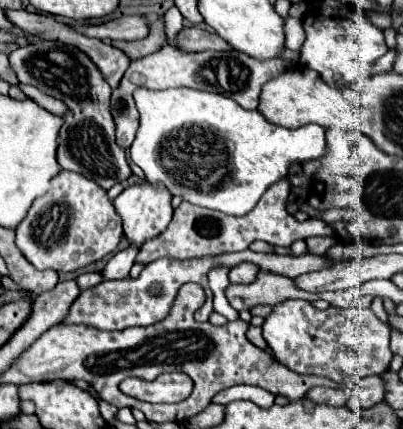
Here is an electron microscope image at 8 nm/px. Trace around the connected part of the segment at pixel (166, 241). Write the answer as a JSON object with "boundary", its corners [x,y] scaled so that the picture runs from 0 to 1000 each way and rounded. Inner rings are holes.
{"boundary":[[[697,417],[677,436],[667,436],[648,459],[648,469],[638,473],[638,483],[603,506],[558,501],[474,473],[449,473],[439,487],[439,524],[429,510],[429,524],[419,524],[395,552],[385,552],[385,562],[365,562],[360,576],[350,576],[350,585],[340,590],[335,613],[365,618],[395,599],[479,604],[509,594],[548,594],[568,585],[608,585],[638,557],[687,576],[722,576],[737,557],[767,557],[782,548],[831,548],[806,515],[762,510],[742,520],[732,506],[722,506],[707,487],[712,464],[717,464],[717,417]]]}

